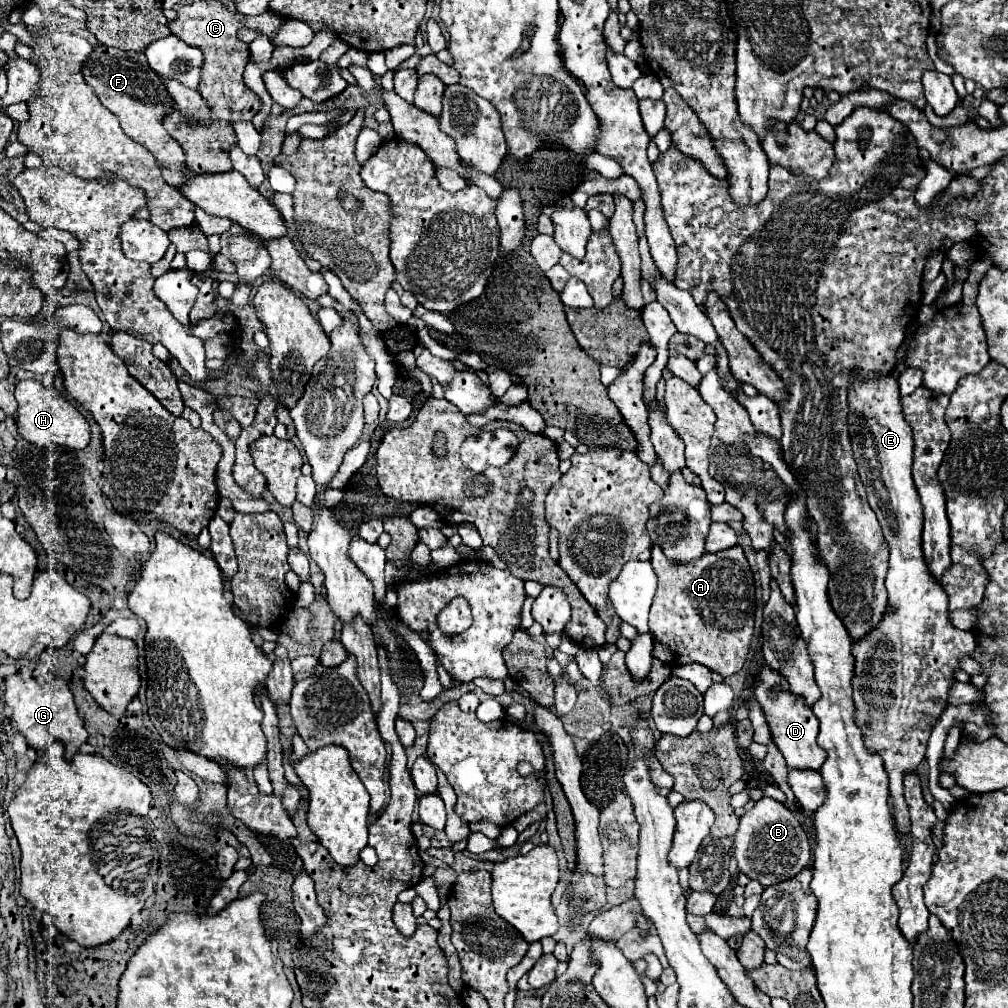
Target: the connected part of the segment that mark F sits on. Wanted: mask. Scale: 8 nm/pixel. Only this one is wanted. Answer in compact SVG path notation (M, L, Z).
M97 44L87 62L83 64L83 78L87 80L87 84L91 84L101 104L117 116L123 132L135 142L143 144L155 156L163 180L173 186L183 184L185 176L189 174L185 166L185 154L161 124L163 114L173 110L173 100L167 94L161 78L147 66L145 54L103 48L101 44Z

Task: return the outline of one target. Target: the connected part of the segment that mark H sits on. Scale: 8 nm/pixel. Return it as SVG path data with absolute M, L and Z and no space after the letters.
M21 380L15 386L15 398L17 398L15 424L17 424L17 432L23 440L27 440L35 446L57 444L57 446L67 446L67 448L75 448L75 450L81 450L89 444L89 422L57 390L45 388L39 380Z

